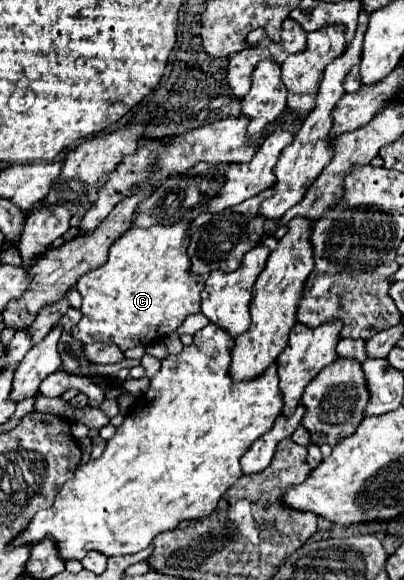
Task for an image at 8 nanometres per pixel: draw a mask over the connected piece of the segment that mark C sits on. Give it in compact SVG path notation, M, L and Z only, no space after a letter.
M174 224L174 226L152 226L152 228L130 228L124 236L120 236L110 246L110 256L104 266L90 270L84 274L76 288L82 294L82 318L72 328L72 336L90 342L106 342L116 344L120 350L128 350L134 346L148 346L150 342L164 338L184 322L186 316L198 314L200 308L200 292L204 290L204 276L190 274L190 256L186 254L186 246L190 242L188 234L190 224Z

